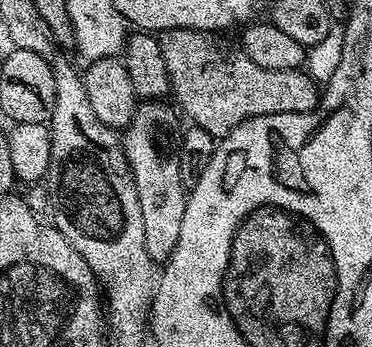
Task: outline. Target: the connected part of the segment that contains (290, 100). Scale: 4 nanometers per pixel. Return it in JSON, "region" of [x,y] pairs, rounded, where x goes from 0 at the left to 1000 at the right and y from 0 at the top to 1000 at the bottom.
{"region":[[[503,78],[460,81],[427,98],[462,280],[476,280],[516,360],[591,403],[667,340],[812,329],[852,311],[858,248],[817,199],[702,196],[634,130],[613,133],[594,107],[591,95],[567,86]]]}

